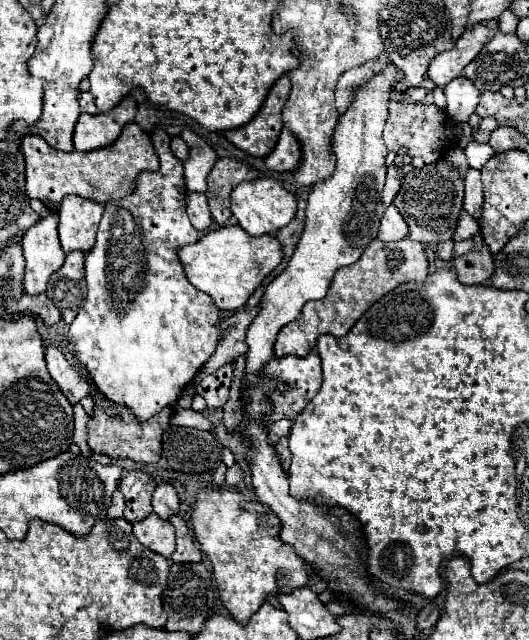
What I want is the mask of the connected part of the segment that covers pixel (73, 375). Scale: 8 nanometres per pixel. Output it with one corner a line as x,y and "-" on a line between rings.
47,345
45,355
47,355
49,375
59,385
59,389
69,399
69,403
75,405
85,395
91,393
89,375
85,375
85,371
81,371
79,365
73,365
71,361
67,361
67,357
55,345

